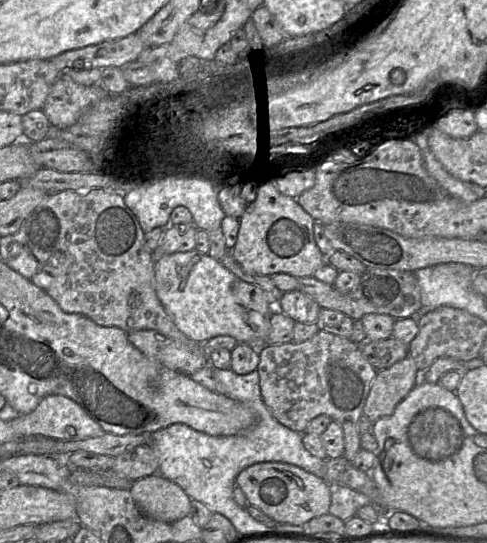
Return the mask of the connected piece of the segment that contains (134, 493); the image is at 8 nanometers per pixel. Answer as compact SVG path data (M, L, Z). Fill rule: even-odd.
M153 474L132 482L130 494L149 518L174 522L190 514L190 497L174 482Z

